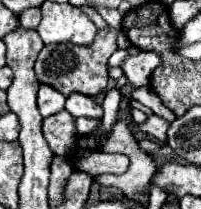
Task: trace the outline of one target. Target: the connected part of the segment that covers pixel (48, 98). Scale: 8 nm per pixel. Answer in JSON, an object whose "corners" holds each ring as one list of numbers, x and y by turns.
{"corners":[[40,85,40,89,38,89,38,109,40,109,42,117,50,117,50,115,56,115,58,111,62,111,64,101,66,101,66,97,60,91,56,91,48,85]]}

